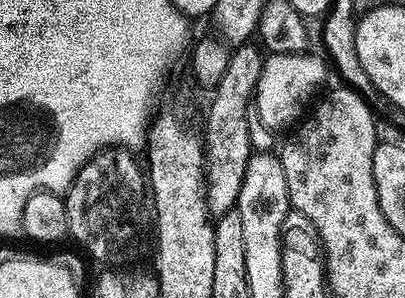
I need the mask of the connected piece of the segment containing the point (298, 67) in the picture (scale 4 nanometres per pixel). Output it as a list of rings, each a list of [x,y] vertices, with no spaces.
[[[312,51],[271,54],[265,58],[254,96],[254,111],[264,126],[270,129],[293,126],[303,116],[304,107],[309,106],[308,101],[328,75],[329,66],[323,59]]]

